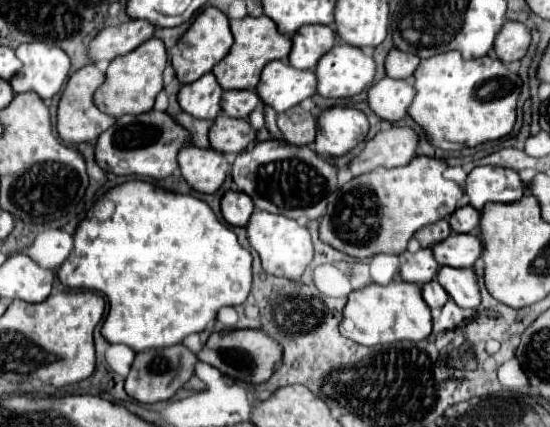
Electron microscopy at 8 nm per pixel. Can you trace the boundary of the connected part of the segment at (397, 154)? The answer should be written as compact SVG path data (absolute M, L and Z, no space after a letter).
M391 126L389 130L377 132L373 140L369 140L363 152L349 164L353 176L359 176L377 166L395 168L409 164L419 146L419 134L409 126Z

